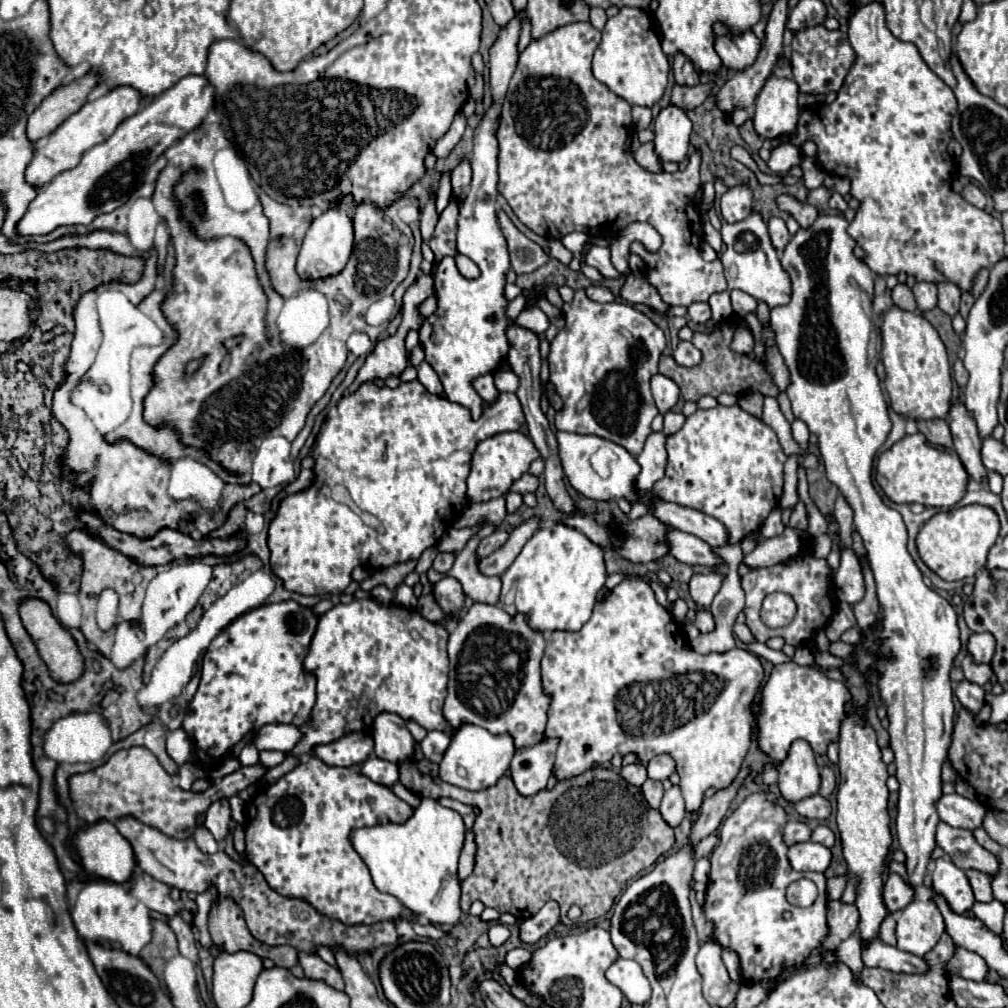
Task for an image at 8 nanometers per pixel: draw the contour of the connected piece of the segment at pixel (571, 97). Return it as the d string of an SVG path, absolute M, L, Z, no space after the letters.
M591 22L565 24L537 40L519 54L517 70L511 78L509 92L505 96L505 108L501 114L499 138L499 194L507 200L521 224L535 234L561 240L569 232L585 232L591 236L613 238L629 222L647 222L663 238L661 248L653 254L641 242L631 244L631 252L639 254L647 268L649 282L659 290L661 298L669 306L689 306L693 302L707 302L711 294L727 290L721 260L705 262L701 258L701 218L695 208L693 196L701 186L699 164L701 152L689 156L689 164L683 172L649 172L635 162L625 150L625 142L633 130L631 106L613 94L591 72L591 58L601 42L601 32Z

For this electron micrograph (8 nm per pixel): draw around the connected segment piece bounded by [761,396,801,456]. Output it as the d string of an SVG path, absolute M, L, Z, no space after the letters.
M765 396L765 406L763 406L763 418L761 418L765 424L769 424L777 436L779 436L779 442L783 446L783 452L789 456L789 454L797 454L799 444L793 440L791 436L791 424L785 420L785 416L781 414L779 410L779 404L773 396Z

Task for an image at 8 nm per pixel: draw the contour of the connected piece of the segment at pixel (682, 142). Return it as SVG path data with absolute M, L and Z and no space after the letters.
M669 104L655 118L655 152L661 160L669 162L685 160L689 136L691 120L683 108Z

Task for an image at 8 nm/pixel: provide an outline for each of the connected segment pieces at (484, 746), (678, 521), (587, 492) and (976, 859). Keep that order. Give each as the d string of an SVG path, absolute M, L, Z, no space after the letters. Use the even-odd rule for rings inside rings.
M461 724L457 730L453 730L451 744L443 754L443 760L439 762L439 778L443 782L449 782L459 788L467 788L467 790L489 788L509 770L513 754L515 754L515 744L509 734L495 736L481 726Z
M655 500L655 504L657 504L655 516L661 522L669 524L671 528L695 534L701 540L709 542L711 546L727 546L729 544L727 528L719 520L715 520L703 512L691 510L691 508L677 506L677 504L665 504L661 500Z
M557 434L557 442L559 442L559 458L561 458L563 472L577 492L581 492L583 496L593 498L593 500L619 500L619 498L627 498L629 502L635 500L633 480L639 474L639 464L623 446L613 444L613 442L599 438L599 436L583 436L583 434ZM601 446L607 446L617 454L617 458L609 466L611 474L607 478L597 476L595 470L591 468L591 462L589 462L591 454Z
M939 822L937 846L961 870L975 868L975 870L981 870L989 876L993 876L993 872L997 872L995 856L977 844L977 840L973 838L973 832L965 832L963 828L949 828L949 824Z

